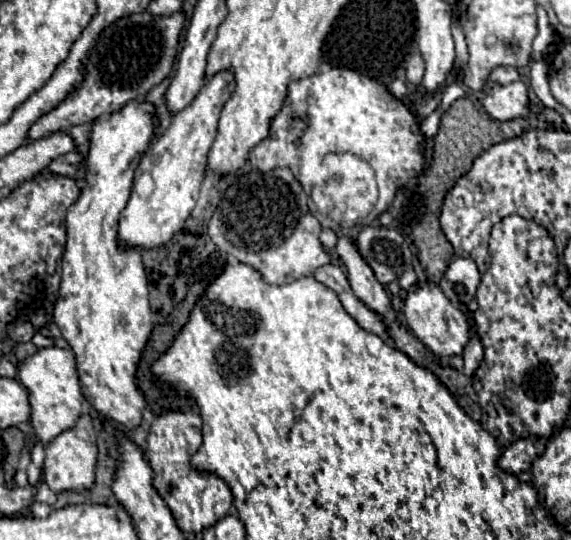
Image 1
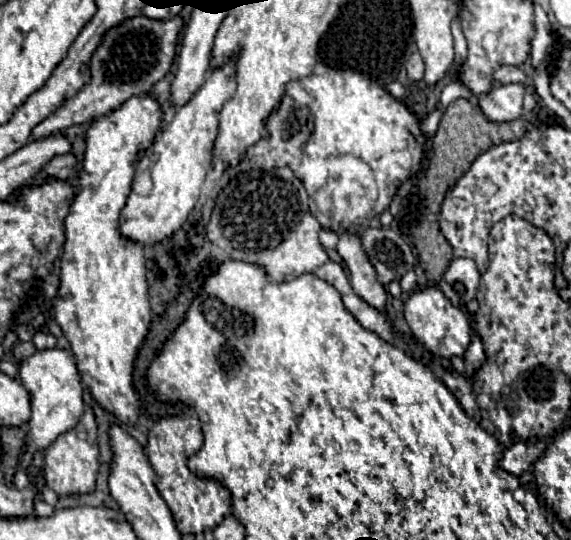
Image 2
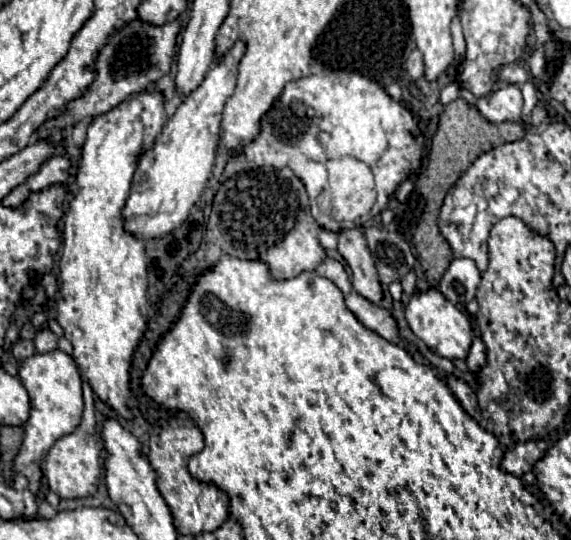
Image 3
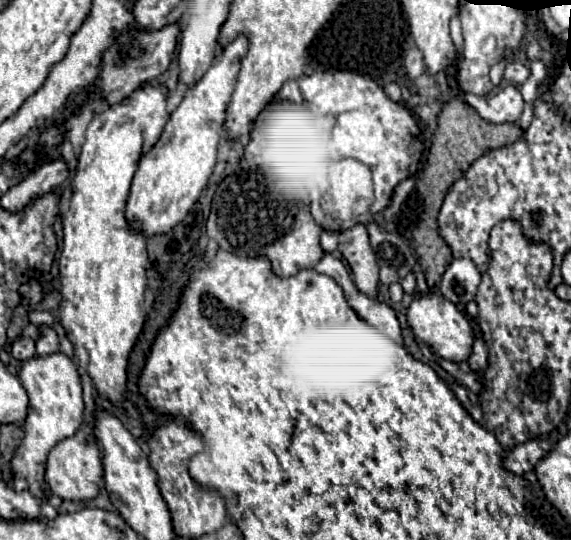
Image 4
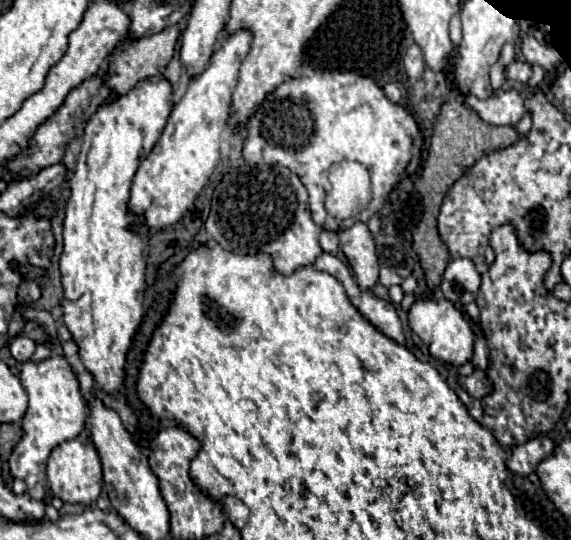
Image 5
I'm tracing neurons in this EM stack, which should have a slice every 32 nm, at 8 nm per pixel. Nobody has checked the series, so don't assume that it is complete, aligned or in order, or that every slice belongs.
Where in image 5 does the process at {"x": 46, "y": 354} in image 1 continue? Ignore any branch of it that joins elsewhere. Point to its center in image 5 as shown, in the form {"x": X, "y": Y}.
{"x": 57, "y": 412}

